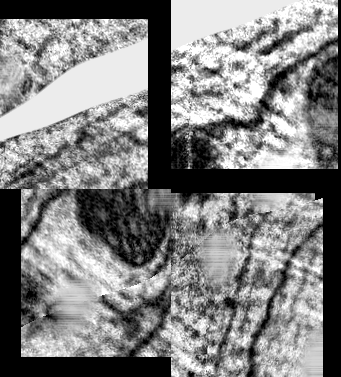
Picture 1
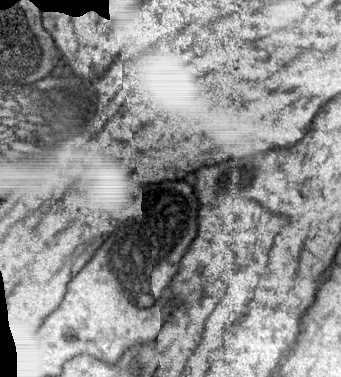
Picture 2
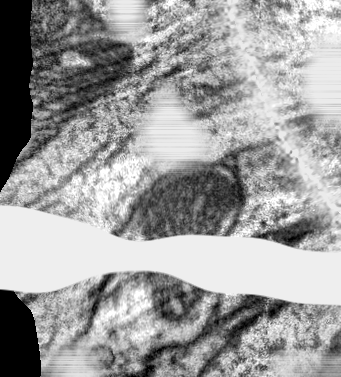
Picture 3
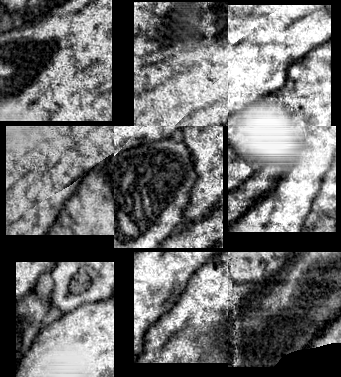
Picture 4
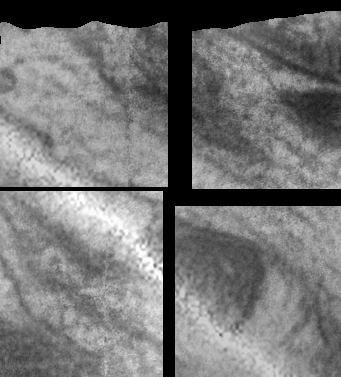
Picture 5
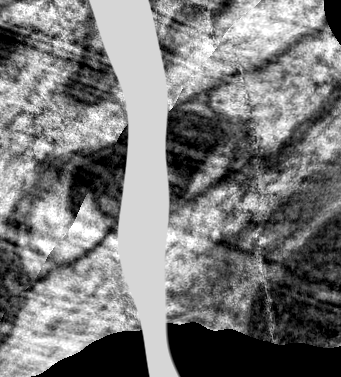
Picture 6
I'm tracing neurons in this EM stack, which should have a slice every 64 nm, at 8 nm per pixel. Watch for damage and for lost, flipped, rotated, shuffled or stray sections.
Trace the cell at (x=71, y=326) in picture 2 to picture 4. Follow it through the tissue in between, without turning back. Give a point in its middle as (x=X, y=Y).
(x=111, y=211)

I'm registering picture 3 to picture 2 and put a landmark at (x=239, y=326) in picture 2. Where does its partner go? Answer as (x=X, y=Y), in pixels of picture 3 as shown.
(x=279, y=354)

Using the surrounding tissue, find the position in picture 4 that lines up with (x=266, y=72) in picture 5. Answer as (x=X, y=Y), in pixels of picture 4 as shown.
(x=72, y=18)

